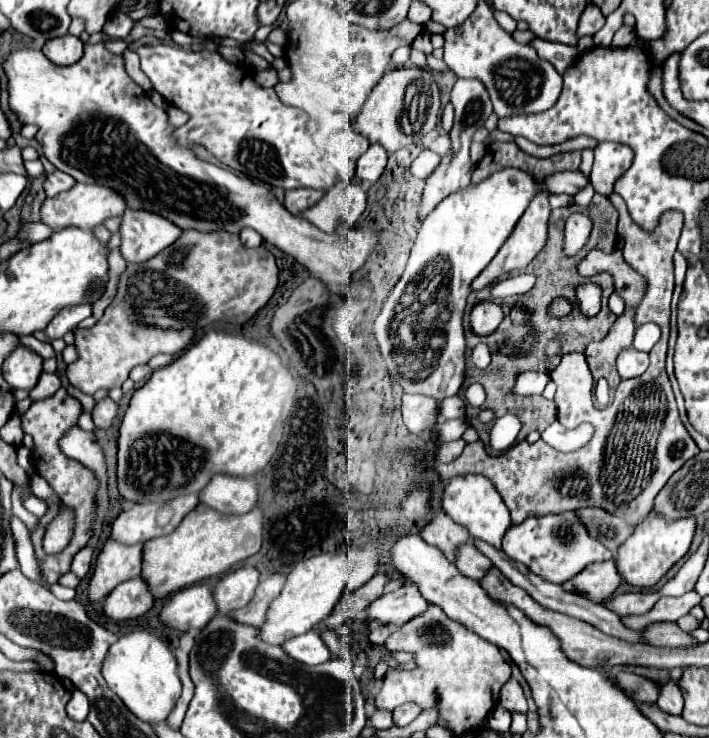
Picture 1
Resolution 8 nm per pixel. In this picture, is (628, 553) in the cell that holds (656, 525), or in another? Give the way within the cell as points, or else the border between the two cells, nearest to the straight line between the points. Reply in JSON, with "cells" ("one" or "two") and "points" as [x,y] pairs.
{"cells":"one","points":[[641,538]]}

